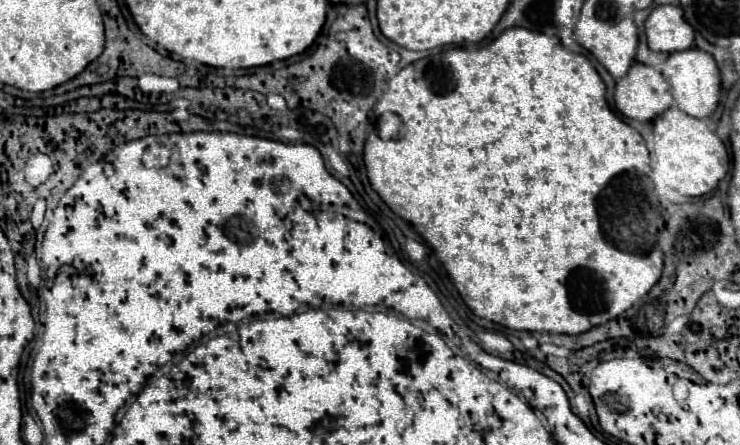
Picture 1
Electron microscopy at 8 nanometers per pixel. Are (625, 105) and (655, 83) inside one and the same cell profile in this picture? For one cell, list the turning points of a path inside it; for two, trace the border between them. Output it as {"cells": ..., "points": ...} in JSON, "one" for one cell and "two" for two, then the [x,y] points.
{"cells":"one","points":[[643,86],[654,82]]}

